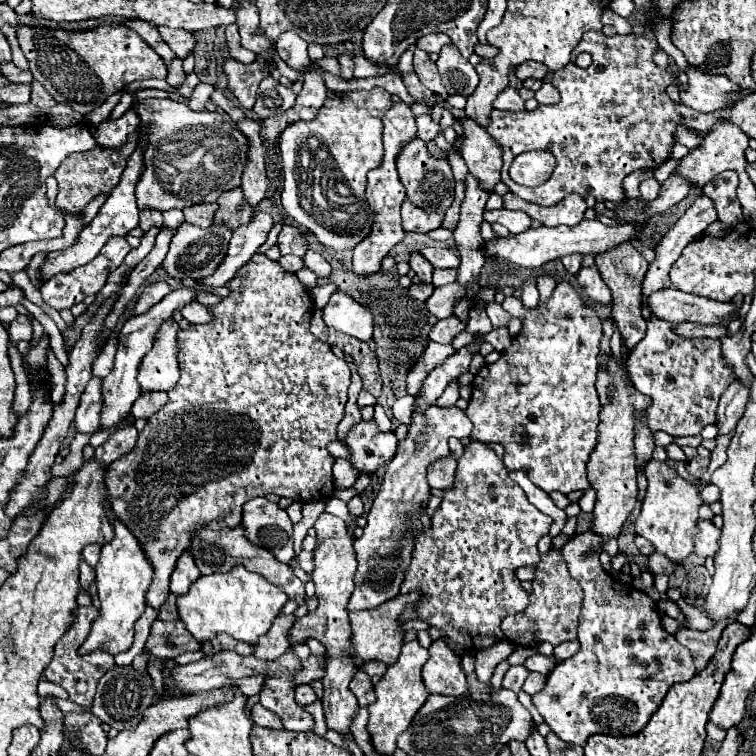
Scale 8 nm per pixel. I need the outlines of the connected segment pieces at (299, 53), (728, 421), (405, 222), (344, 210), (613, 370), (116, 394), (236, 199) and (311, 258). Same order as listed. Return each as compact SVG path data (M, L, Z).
M284 32L276 40L276 52L278 52L278 56L288 66L292 66L296 72L302 72L304 66L312 64L310 58L308 58L306 48L308 48L308 44L300 36L296 36L294 32Z
M734 380L720 398L718 424L716 424L720 428L720 434L726 434L736 428L748 400L750 400L750 388L744 386L740 380Z
M404 202L402 204L402 226L406 232L422 232L428 234L430 230L436 230L442 226L444 214L442 212L426 212L418 206L414 206L412 202Z
M374 88L370 92L366 90L356 90L356 92L346 92L342 96L336 96L336 98L328 98L324 108L320 110L320 116L316 120L310 120L310 122L300 122L300 124L290 124L282 134L280 134L280 150L282 150L282 170L284 170L284 184L282 184L282 206L284 206L284 218L286 220L292 220L296 224L300 224L302 228L306 228L310 234L316 236L316 240L326 246L326 248L332 248L332 250L352 250L356 244L360 244L372 230L372 222L374 222L374 214L372 210L368 208L366 204L366 196L364 196L364 190L366 190L366 174L374 168L378 168L382 164L382 156L384 156L384 150L382 150L382 116L384 112L388 112L388 108L392 106L392 100L390 100L390 94L382 88Z
M610 358L608 372L598 372L596 390L600 394L602 412L600 412L600 442L596 444L596 452L592 452L592 460L588 462L588 480L590 486L596 490L596 506L594 506L594 520L592 532L596 532L602 542L608 538L618 538L622 526L632 512L638 496L636 486L636 466L634 466L634 424L636 412L646 410L650 400L640 396L630 382L626 382L628 370L622 368L616 360Z
M194 286L194 288L178 288L174 292L170 292L168 296L164 296L164 300L160 300L156 306L152 306L152 310L148 310L146 314L140 316L132 316L126 320L126 324L120 330L120 342L118 342L118 352L116 352L116 362L114 362L114 370L102 380L102 396L104 396L104 408L102 408L102 416L100 416L100 430L110 430L116 424L120 424L128 414L132 404L136 402L136 398L140 396L140 384L136 380L138 374L138 364L140 360L146 356L146 352L152 348L156 332L158 332L158 324L162 324L164 320L172 318L174 310L182 310L188 302L194 300L194 292L198 290L206 290L202 286Z
M232 188L232 190L224 192L218 198L218 204L220 204L220 210L216 212L214 222L216 224L226 222L226 224L230 224L232 230L236 230L236 226L240 226L240 224L246 224L254 212L252 206L248 206L248 202L244 200L242 188Z
M312 250L304 256L304 266L310 268L310 270L314 270L316 276L330 276L330 272L332 272L332 268L324 260L324 256L318 254L318 252L312 252Z

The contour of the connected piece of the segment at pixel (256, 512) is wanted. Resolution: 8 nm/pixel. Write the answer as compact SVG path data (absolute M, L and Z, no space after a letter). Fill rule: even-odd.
M252 498L244 504L242 526L252 544L268 548L280 562L294 558L292 522L278 504L268 498Z

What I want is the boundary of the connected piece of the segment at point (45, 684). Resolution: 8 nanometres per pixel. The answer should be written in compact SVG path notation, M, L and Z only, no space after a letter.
M41 680L38 683L37 693L40 697L46 697L48 695L55 695L55 697L68 699L68 693L60 685L54 684L49 681Z

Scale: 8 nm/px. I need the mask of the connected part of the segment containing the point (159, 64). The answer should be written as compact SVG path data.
M100 26L88 32L62 32L50 28L18 28L18 42L30 62L30 72L40 84L52 94L52 98L60 104L70 104L76 112L88 114L90 108L98 108L104 100L116 92L126 90L134 80L146 78L166 78L168 70L164 60L130 28L126 26Z

